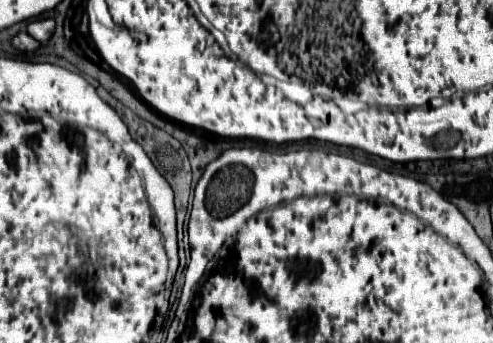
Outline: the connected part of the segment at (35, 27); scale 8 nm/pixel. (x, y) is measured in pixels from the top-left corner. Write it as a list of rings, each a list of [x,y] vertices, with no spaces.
[[[39,19],[39,21],[31,21],[31,23],[27,25],[27,33],[29,33],[33,39],[41,41],[41,43],[45,43],[45,41],[51,37],[53,29],[55,29],[55,21],[53,21],[53,19]]]

